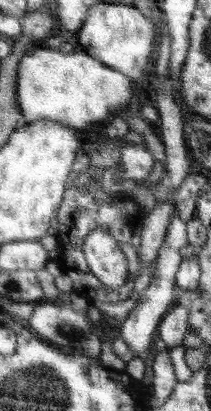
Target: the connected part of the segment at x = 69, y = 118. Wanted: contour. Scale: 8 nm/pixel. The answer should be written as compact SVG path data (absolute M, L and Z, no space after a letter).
M44 46L23 56L17 73L16 102L22 112L23 124L44 119L82 130L90 122L122 114L122 106L126 108L134 94L130 77L122 76L118 69L104 66L98 59L92 60L88 53L80 49L66 54L57 46Z

